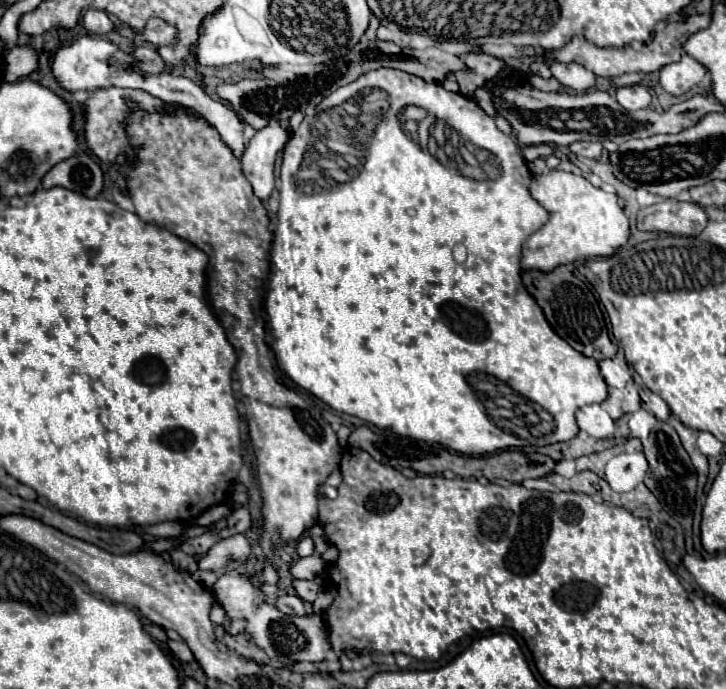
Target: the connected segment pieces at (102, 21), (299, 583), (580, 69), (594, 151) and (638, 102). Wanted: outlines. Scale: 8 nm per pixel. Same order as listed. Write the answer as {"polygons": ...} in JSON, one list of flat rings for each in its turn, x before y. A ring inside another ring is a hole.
{"polygons":[[[86,10,82,14,82,26,86,28,86,32,98,34,98,36,114,30,114,22,104,10]],[[316,574,314,580,294,580,292,584,294,584,296,594,298,594,304,602,314,602,316,596,318,596,318,592,322,590,322,584,324,584,324,582,322,582,322,578]],[[552,62,550,70,562,86,568,86,576,92,586,92,596,84,596,76,590,70,586,70,584,66,576,64,576,62,570,62,570,64]],[[574,142,568,146,570,152,578,154,578,156,586,156,586,158,600,158,602,154,602,144,600,142]],[[642,84,636,86,622,86,618,88,616,100,626,108,626,110,640,110,650,104,650,94]]]}

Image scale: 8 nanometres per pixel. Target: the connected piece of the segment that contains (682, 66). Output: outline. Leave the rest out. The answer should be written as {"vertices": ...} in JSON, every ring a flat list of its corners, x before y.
{"vertices":[[682,52,682,58,678,62,660,68,660,86,666,92,678,96,688,92,692,86,696,86,706,74,708,70,698,60]]}

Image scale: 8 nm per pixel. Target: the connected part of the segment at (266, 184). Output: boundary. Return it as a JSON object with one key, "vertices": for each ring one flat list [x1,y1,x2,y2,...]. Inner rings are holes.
{"vertices":[[268,124,260,128,248,142,242,154,242,172,246,180,252,184,254,194,260,200,268,200,270,192,274,190,274,164,276,154,288,142,286,132,280,124]]}

